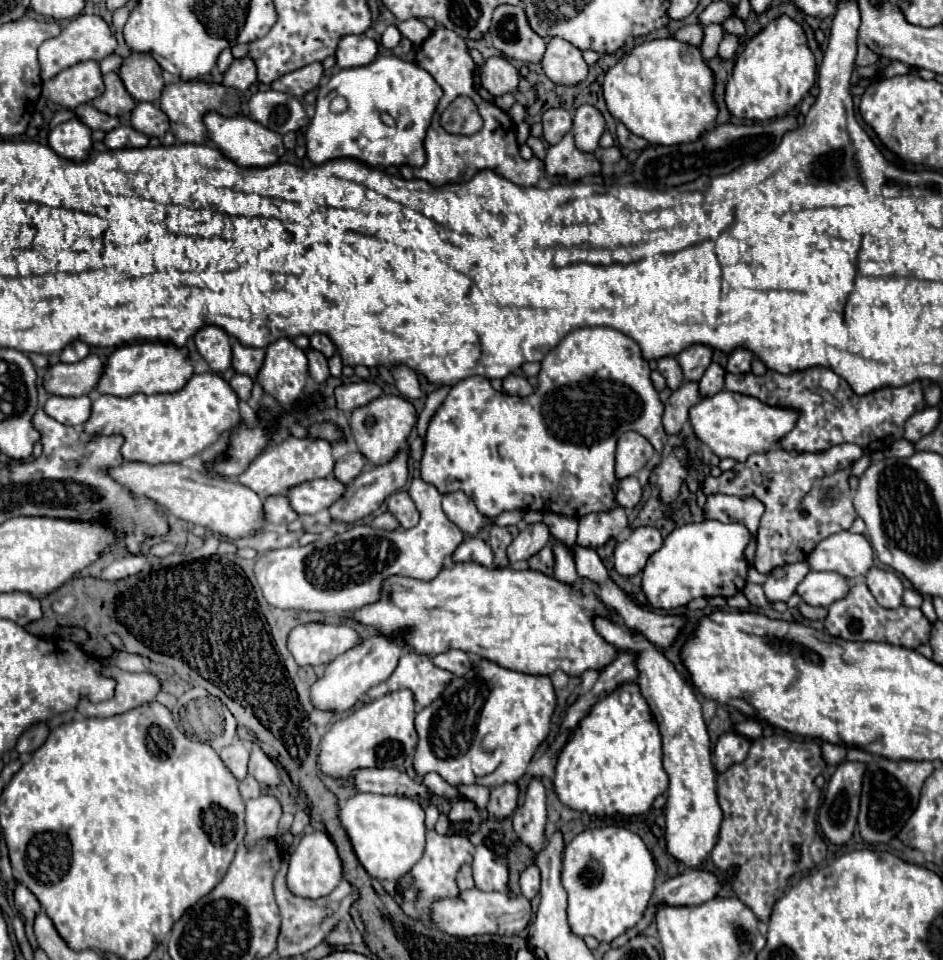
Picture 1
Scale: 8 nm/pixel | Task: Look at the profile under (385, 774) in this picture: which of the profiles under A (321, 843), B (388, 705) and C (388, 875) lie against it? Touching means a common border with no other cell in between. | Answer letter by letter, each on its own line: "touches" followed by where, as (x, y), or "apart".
A: apart
B: touches (371, 767)
C: touches (388, 794)

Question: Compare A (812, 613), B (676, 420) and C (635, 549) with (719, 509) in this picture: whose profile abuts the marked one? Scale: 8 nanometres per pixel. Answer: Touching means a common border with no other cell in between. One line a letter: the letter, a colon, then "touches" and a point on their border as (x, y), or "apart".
A: apart
B: apart
C: apart

